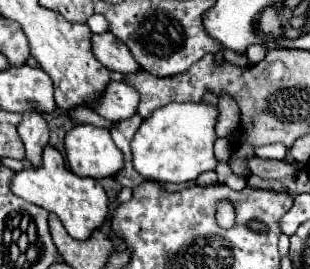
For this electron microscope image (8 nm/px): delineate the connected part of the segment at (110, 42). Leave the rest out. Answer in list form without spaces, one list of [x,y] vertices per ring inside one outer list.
[[[111,32],[93,34],[91,46],[93,46],[93,54],[105,68],[121,74],[139,70],[139,64],[133,60],[129,48],[121,40],[117,40]]]

